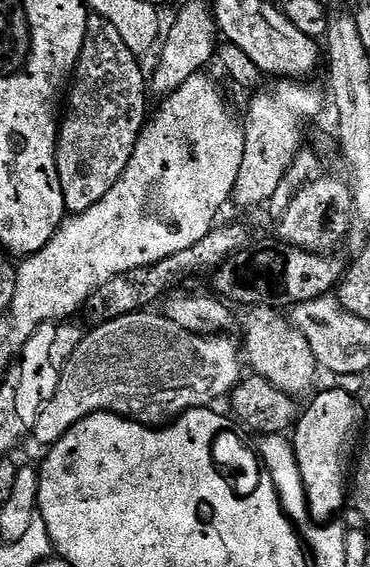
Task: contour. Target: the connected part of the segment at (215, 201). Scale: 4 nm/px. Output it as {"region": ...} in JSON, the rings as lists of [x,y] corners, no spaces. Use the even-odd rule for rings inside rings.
{"region":[[[198,75],[189,80],[184,88],[171,93],[161,102],[163,104],[160,110],[157,111],[153,121],[151,118],[151,121],[141,130],[139,141],[131,153],[130,163],[126,167],[126,171],[122,171],[118,183],[114,183],[114,187],[110,187],[110,191],[106,191],[106,195],[102,195],[102,199],[98,203],[94,203],[94,207],[90,207],[90,211],[65,216],[64,221],[59,225],[58,231],[51,237],[50,243],[42,250],[25,256],[21,260],[23,261],[22,263],[19,262],[16,272],[16,312],[18,311],[16,327],[21,333],[24,333],[24,342],[35,336],[39,329],[44,327],[44,323],[52,320],[52,322],[55,322],[73,318],[70,316],[83,304],[85,306],[102,286],[113,284],[117,278],[133,274],[135,273],[134,271],[143,271],[146,266],[156,265],[170,255],[178,255],[178,251],[186,251],[190,247],[194,247],[194,243],[201,241],[217,224],[216,212],[224,204],[229,204],[232,188],[238,179],[238,167],[242,167],[244,131],[241,122],[232,118],[232,113],[228,110],[227,103],[216,94],[215,83],[204,76]]]}

